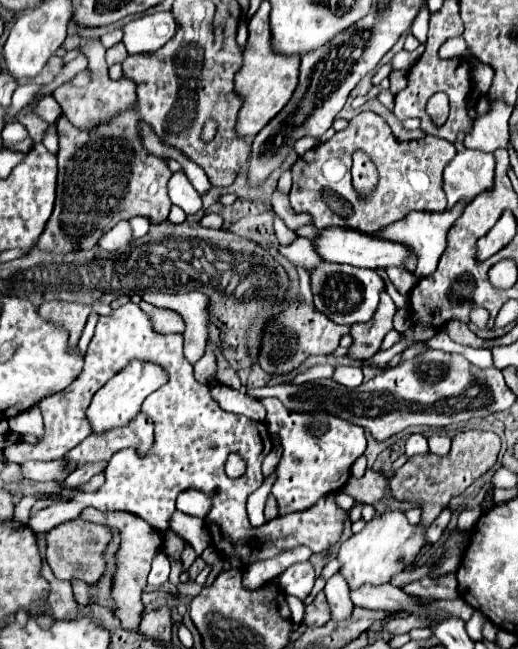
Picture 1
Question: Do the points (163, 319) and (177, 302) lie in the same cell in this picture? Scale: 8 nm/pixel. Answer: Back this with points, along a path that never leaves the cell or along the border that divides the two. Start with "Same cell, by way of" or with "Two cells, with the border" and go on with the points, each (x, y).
Two cells, with the border (143, 301), (152, 304), (152, 306), (173, 310), (173, 313), (178, 313), (185, 324), (184, 331), (181, 333)

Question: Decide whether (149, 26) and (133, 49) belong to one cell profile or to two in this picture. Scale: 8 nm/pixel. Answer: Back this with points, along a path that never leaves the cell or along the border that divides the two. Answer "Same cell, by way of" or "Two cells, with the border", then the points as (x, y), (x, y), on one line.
Same cell, by way of (141, 38)

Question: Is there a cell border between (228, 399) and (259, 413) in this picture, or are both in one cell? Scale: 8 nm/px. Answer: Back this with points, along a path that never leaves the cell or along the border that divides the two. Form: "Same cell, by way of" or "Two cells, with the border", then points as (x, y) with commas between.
Same cell, by way of (244, 401)

